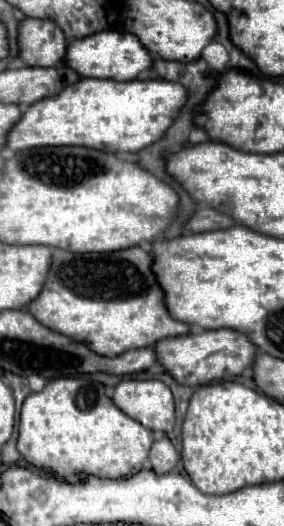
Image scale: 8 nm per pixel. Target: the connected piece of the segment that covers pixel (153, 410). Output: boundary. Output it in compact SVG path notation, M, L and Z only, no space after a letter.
M122 380L112 400L124 414L150 430L170 432L174 428L174 398L160 380Z

